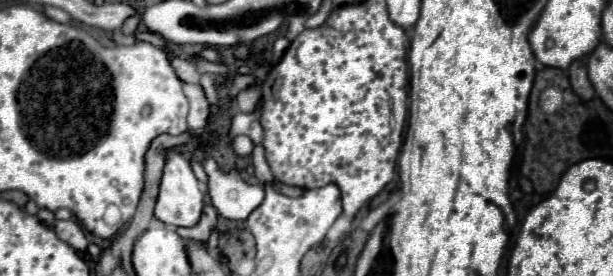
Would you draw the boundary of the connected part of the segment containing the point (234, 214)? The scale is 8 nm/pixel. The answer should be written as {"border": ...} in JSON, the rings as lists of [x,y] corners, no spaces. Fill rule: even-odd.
{"border":[[[207,159],[209,197],[217,213],[229,221],[245,221],[249,213],[261,205],[265,191],[261,185],[243,181],[237,169],[223,171],[215,159]]]}

